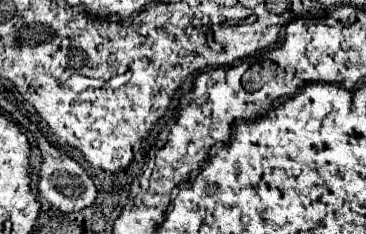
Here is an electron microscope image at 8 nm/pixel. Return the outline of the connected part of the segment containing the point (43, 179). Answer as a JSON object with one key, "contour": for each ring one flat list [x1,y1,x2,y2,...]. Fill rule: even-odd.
{"contour":[[41,136,37,140,37,144,41,150,41,158,43,158,41,172,39,172,39,196,65,214,91,206,97,198,97,186,93,184,91,174,77,160,63,154,61,150,57,150,45,136]]}

